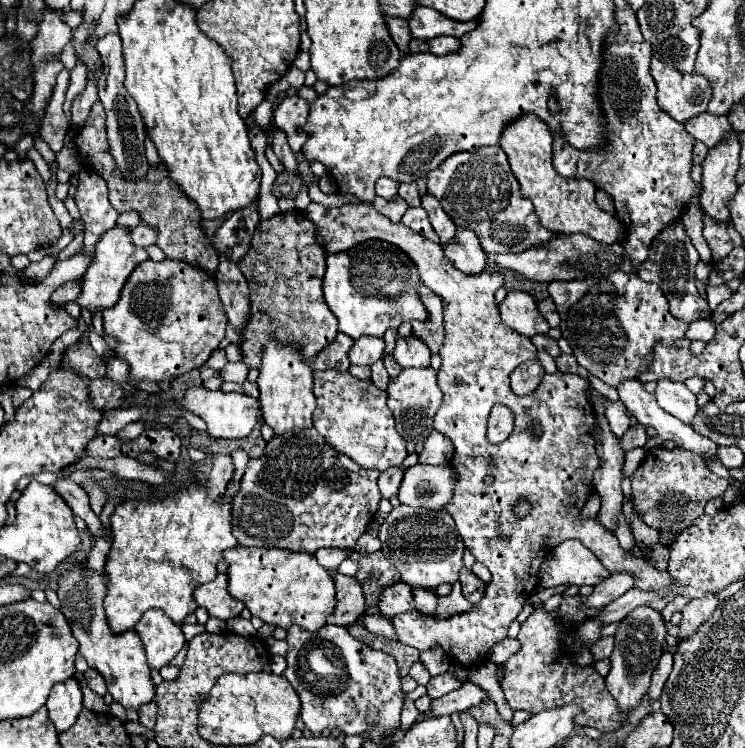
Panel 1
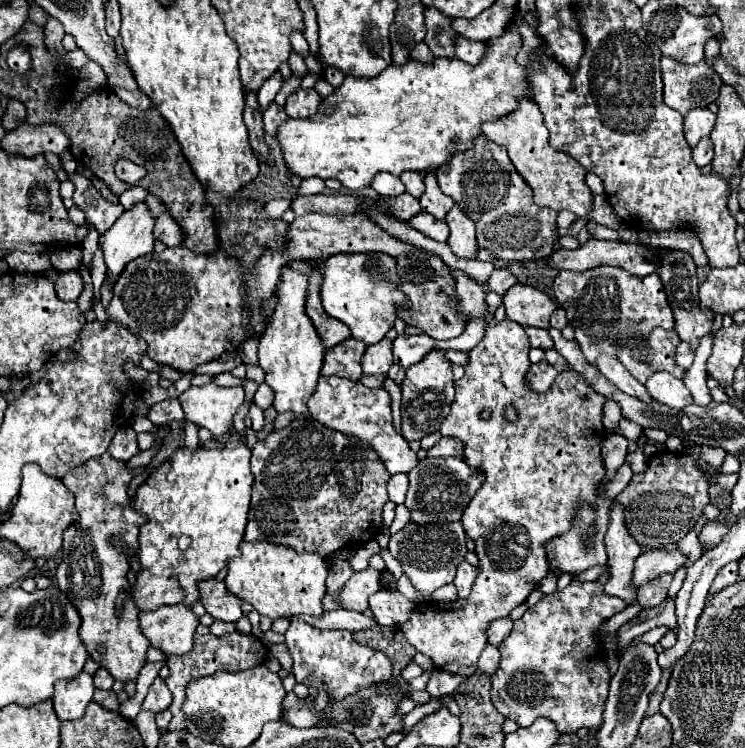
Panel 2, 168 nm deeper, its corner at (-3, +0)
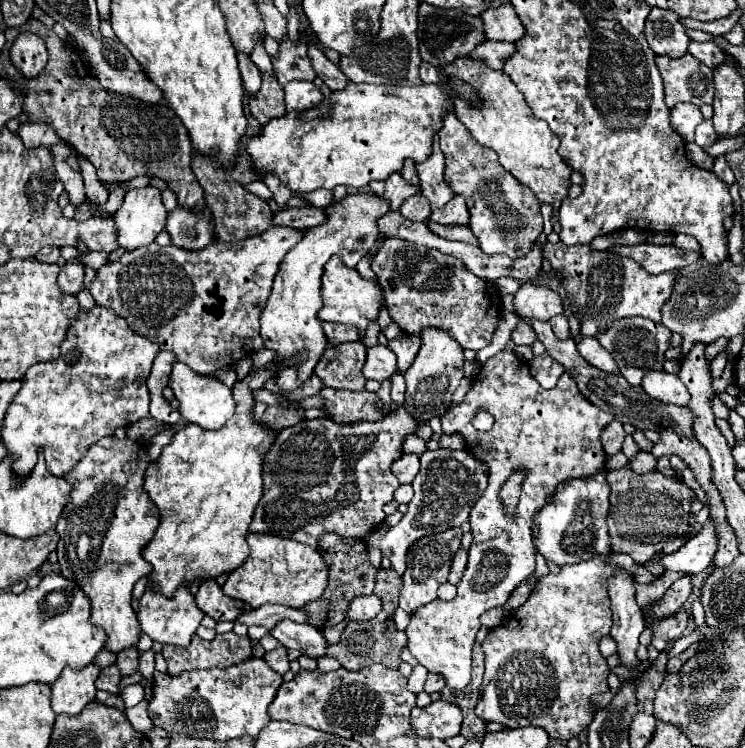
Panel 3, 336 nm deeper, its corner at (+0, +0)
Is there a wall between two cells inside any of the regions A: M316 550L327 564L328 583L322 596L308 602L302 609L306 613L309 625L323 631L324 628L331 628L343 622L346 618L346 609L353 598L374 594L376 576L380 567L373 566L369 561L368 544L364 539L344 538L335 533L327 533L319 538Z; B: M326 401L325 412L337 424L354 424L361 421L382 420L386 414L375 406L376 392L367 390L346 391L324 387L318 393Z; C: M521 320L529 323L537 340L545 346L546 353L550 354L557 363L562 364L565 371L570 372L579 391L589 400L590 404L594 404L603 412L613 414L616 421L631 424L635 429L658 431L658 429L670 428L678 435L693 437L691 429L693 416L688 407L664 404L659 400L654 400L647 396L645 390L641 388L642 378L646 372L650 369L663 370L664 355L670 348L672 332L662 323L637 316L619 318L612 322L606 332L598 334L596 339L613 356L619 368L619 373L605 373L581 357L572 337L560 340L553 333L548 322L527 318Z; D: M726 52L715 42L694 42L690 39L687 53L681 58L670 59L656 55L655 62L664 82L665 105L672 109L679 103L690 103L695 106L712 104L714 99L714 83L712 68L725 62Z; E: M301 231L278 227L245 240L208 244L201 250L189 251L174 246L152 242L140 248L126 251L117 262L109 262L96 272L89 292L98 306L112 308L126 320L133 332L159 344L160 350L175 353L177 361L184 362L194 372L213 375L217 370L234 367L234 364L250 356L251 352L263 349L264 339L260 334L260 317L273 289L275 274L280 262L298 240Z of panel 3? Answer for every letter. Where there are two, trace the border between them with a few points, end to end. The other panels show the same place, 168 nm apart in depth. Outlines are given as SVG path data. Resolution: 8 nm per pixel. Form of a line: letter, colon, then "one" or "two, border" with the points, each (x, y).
A: one
B: one
C: two, border (619, 372), (628, 383), (640, 386)
D: two, border (687, 53), (692, 54), (711, 69)
E: one

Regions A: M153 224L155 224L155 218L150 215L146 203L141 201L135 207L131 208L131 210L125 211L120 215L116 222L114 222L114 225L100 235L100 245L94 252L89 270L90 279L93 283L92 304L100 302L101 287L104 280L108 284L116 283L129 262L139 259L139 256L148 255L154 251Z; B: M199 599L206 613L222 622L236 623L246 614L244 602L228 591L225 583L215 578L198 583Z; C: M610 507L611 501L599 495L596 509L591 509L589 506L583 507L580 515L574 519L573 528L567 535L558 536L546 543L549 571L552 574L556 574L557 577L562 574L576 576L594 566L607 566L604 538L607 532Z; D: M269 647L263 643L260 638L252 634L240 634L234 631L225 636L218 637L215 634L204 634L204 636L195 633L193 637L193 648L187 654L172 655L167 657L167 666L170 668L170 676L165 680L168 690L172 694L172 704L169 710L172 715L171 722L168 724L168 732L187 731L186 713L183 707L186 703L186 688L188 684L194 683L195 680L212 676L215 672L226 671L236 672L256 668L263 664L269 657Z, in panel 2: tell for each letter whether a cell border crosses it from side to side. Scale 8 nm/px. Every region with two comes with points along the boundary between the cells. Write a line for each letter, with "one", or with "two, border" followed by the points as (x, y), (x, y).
A: two, border (99, 246), (103, 254), (105, 279)
B: one
C: one
D: one

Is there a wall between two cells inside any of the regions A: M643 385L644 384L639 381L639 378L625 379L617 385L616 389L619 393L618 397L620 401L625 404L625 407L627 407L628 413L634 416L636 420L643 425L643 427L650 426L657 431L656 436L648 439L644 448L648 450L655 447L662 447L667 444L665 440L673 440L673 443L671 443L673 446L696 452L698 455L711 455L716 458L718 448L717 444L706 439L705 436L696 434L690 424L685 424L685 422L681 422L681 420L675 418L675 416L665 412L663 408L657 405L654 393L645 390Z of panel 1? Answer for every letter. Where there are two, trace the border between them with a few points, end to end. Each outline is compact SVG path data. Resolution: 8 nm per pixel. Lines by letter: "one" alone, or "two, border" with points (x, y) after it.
A: one

